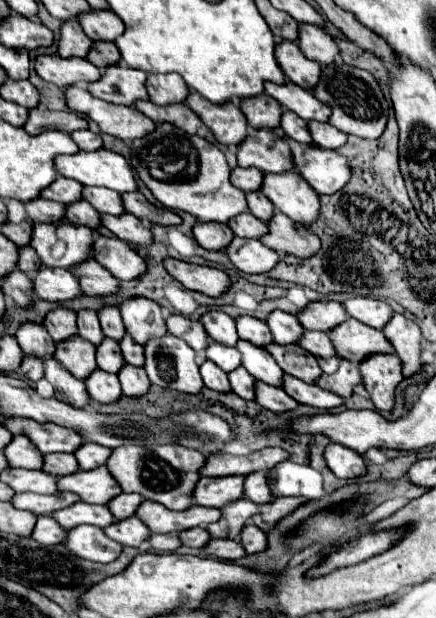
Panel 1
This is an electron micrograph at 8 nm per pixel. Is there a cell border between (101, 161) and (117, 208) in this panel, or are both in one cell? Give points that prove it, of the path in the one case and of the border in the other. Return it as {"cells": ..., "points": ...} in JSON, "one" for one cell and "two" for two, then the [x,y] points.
{"cells":"two","points":[[83,186],[104,187],[110,189],[111,191],[119,192],[119,195],[121,195]]}

